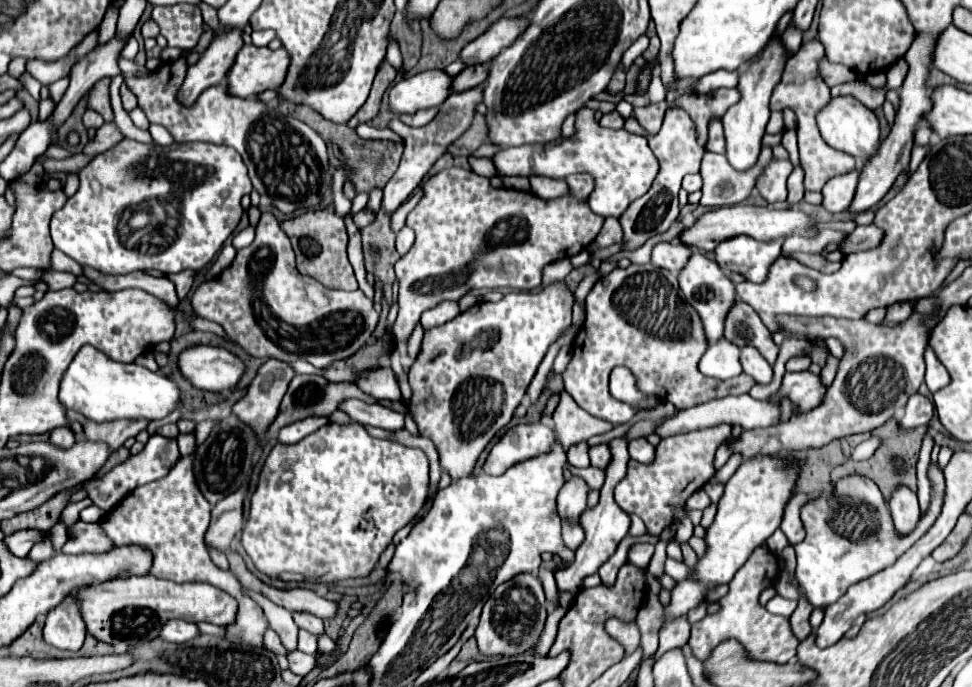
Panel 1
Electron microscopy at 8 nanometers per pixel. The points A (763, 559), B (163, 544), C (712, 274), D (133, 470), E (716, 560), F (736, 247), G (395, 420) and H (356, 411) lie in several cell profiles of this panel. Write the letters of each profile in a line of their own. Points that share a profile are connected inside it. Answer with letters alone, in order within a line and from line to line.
A
B
C
D
E
F
G H

